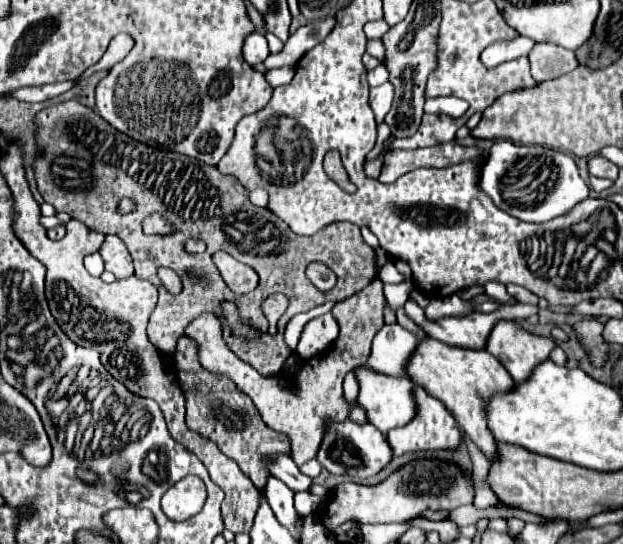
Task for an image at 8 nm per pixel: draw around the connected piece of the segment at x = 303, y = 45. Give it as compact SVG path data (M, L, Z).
M334 16L322 20L322 22L308 22L306 26L298 28L288 42L284 44L284 50L278 54L270 54L264 60L264 66L270 68L282 68L282 66L294 66L310 48L314 48L318 42L322 42L328 32L334 28Z

